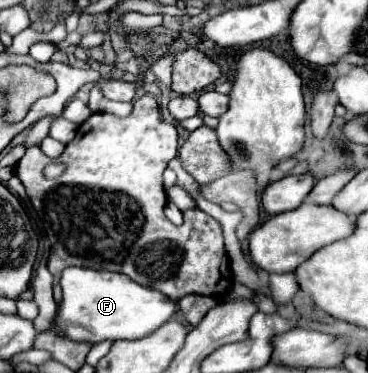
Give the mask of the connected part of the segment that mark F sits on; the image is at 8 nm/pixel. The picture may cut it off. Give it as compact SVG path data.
M68 267L61 274L62 301L50 329L76 343L102 343L118 339L140 339L164 325L176 311L176 303L160 291L138 285L124 273Z

